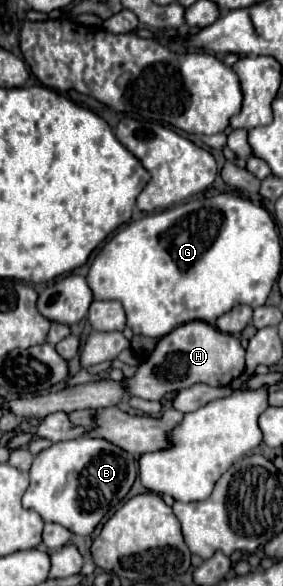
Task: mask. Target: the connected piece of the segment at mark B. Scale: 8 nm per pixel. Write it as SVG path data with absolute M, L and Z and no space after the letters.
M75 438L55 442L41 450L29 470L29 488L23 506L41 514L45 522L55 522L79 536L89 536L109 508L117 506L131 490L137 476L133 454L103 438Z

